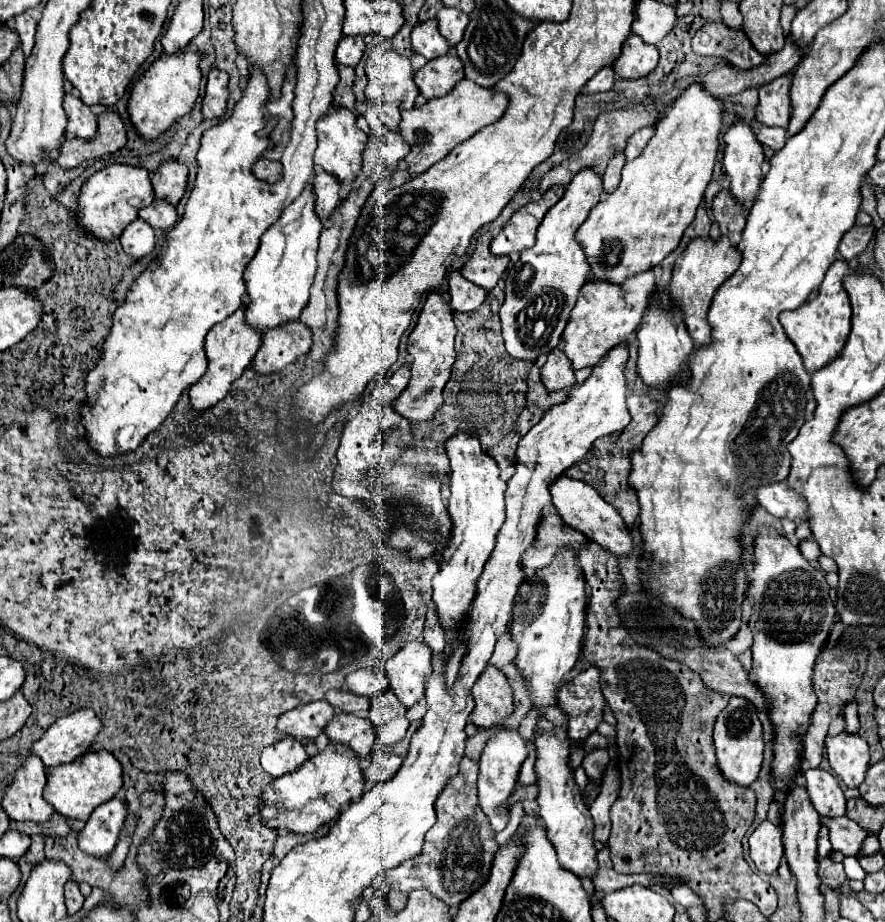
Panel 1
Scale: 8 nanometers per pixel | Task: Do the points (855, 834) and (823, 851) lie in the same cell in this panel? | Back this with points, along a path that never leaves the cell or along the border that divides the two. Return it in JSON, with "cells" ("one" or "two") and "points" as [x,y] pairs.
{"cells":"two","points":[[821,824],[828,826],[829,840],[830,843],[832,843],[833,849]]}

